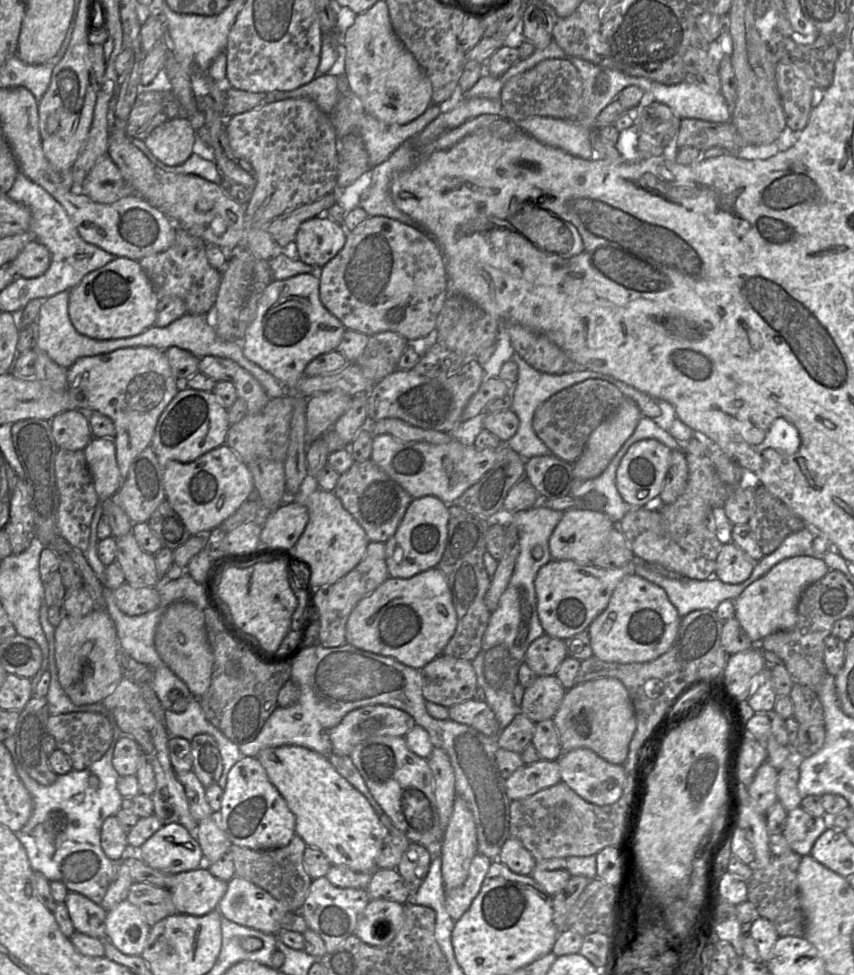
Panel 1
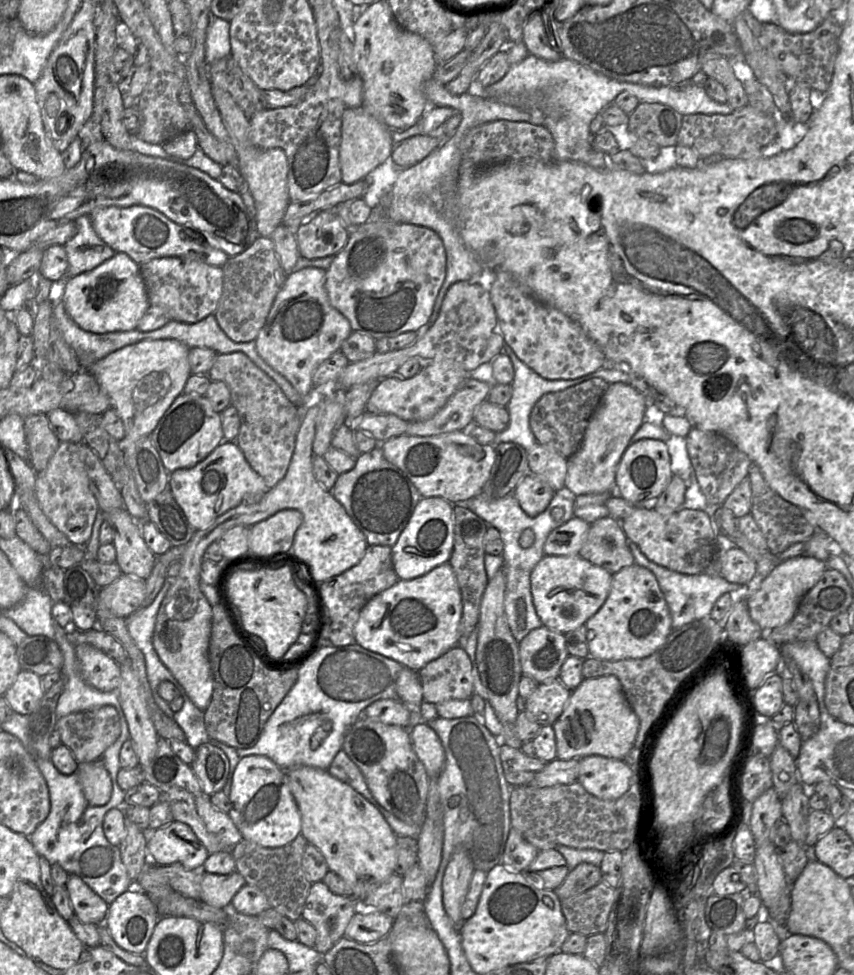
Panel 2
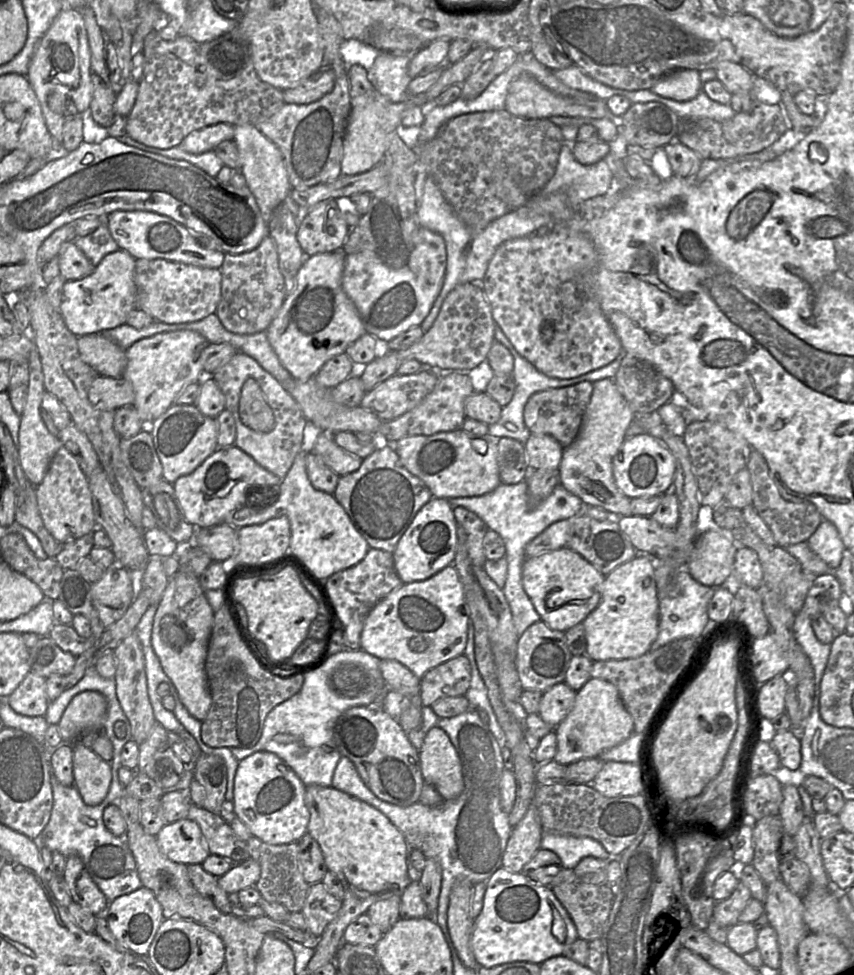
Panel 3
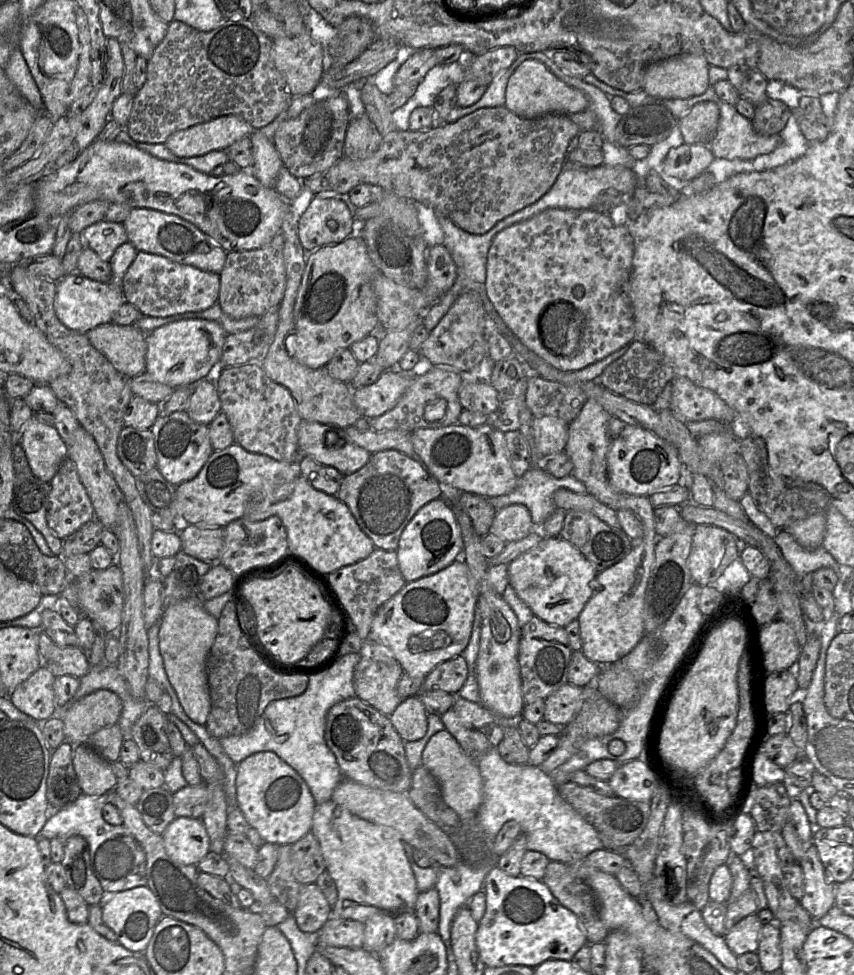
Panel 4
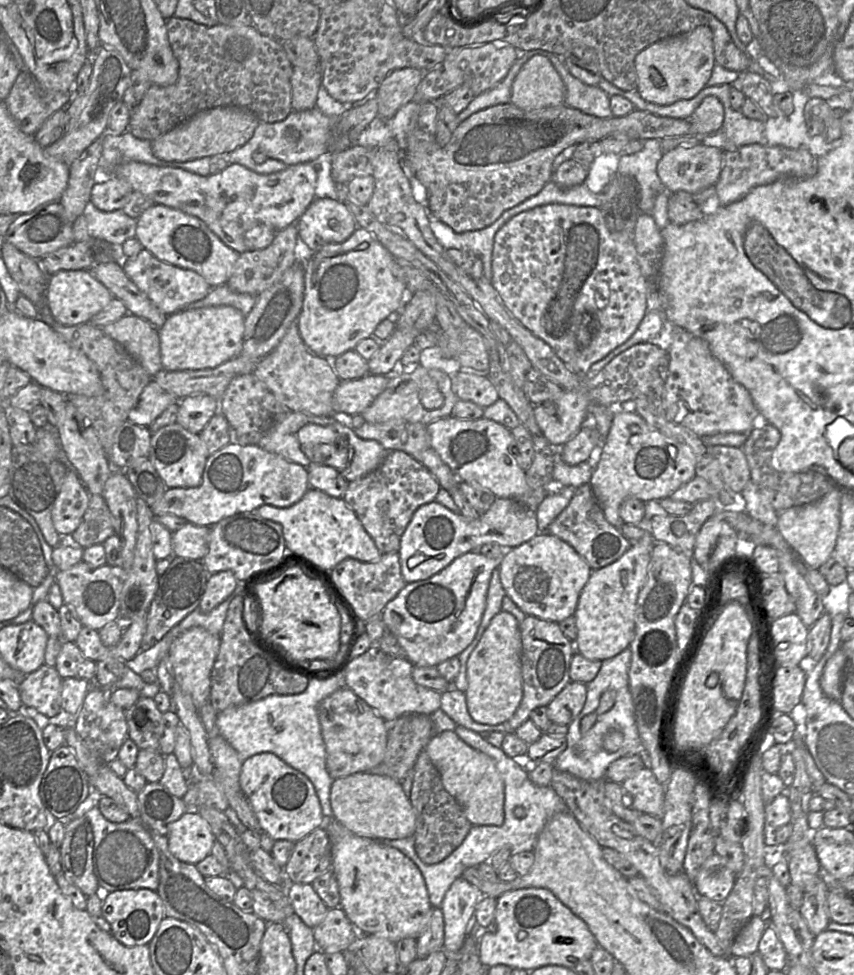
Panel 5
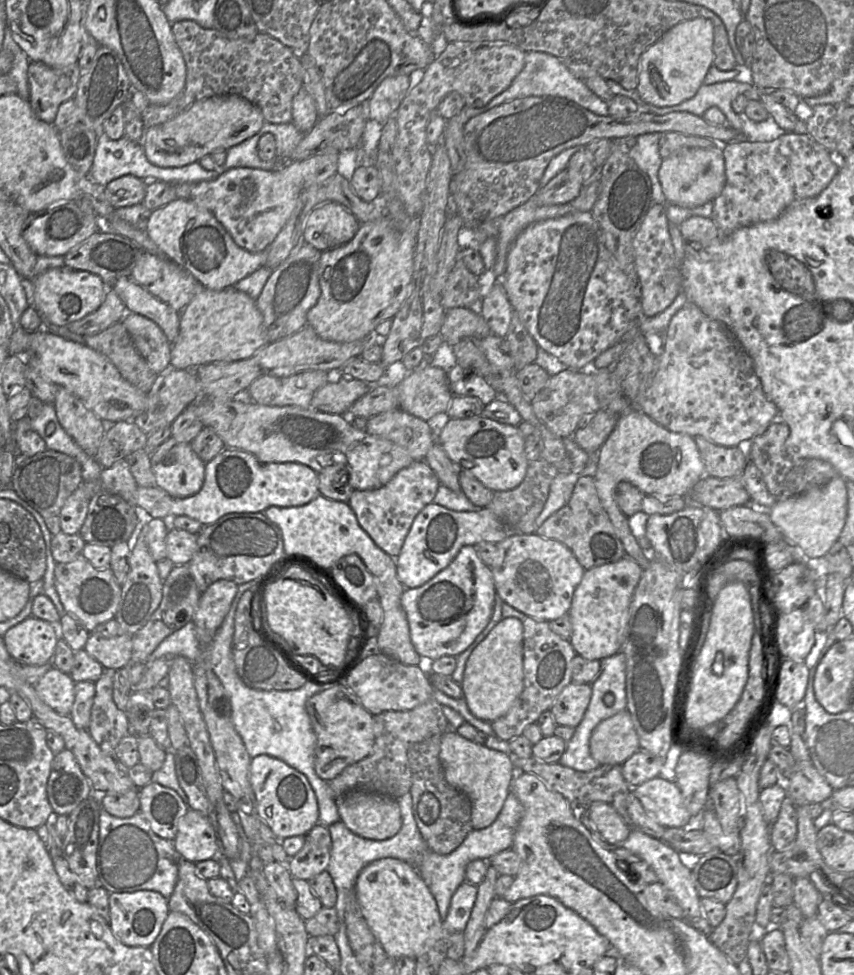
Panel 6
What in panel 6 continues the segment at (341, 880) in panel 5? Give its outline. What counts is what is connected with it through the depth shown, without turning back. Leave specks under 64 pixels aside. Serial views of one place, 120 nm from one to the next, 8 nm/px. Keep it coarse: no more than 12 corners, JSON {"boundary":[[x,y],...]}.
{"boundary":[[365,866],[362,914],[387,957],[418,958],[446,936],[418,870]]}

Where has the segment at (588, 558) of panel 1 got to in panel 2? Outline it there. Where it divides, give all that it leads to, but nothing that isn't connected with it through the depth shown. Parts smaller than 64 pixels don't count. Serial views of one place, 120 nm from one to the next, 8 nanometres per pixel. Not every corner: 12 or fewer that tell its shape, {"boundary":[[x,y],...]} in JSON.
{"boundary":[[573,516],[548,535],[545,555],[579,555],[590,523]]}

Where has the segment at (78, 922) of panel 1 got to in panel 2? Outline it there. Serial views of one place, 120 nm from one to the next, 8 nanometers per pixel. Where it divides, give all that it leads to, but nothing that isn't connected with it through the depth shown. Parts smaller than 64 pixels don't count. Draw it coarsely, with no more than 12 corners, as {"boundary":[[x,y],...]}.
{"boundary":[[80,877],[65,887],[74,915],[103,924],[109,904]]}

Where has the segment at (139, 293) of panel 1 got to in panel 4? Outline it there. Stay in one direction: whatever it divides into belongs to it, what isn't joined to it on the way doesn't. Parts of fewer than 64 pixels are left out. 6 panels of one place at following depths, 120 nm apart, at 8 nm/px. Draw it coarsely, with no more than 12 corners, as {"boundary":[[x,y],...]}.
{"boundary":[[125,242],[108,261],[109,283],[77,271],[57,284],[54,310],[80,333],[112,322],[137,256]]}

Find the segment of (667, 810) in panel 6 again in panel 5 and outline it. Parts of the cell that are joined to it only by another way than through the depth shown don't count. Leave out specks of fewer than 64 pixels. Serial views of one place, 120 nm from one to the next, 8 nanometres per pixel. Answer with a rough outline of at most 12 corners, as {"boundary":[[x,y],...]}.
{"boundary":[[644,767],[621,785],[634,809],[661,819],[666,786]]}

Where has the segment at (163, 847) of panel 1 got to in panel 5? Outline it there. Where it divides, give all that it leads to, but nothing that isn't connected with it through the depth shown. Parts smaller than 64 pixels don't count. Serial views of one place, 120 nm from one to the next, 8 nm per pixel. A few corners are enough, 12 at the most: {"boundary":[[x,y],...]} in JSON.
{"boundary":[[186,812],[170,825],[174,857],[196,865],[216,838],[205,819]]}

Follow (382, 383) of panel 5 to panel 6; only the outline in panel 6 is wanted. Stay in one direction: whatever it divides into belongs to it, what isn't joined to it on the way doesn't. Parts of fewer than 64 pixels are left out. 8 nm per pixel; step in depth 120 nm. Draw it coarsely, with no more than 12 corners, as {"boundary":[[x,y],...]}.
{"boundary":[[342,373],[311,400],[313,410],[348,412],[372,385]]}

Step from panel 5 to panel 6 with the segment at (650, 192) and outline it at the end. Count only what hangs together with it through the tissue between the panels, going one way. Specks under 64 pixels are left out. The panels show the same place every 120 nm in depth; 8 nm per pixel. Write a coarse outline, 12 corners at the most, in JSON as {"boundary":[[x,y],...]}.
{"boundary":[[660,133],[637,136],[628,155],[648,175],[653,203],[668,202],[658,177]]}

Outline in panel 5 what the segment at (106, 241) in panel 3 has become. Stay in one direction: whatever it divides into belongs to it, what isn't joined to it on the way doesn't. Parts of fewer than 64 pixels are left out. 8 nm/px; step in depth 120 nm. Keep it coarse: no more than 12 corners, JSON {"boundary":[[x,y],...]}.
{"boundary":[[89,202],[90,237],[118,246],[135,238],[137,219]]}

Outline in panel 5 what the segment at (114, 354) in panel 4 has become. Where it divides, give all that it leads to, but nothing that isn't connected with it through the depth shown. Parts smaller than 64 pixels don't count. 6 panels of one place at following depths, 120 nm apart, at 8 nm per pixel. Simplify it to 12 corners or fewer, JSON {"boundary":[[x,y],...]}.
{"boundary":[[127,313],[102,331],[150,377],[163,370],[158,329]]}

